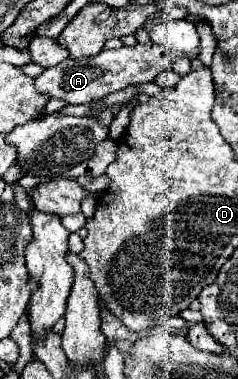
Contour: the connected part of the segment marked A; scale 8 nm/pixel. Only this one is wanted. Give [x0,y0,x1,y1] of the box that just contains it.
[35,42,199,104]

